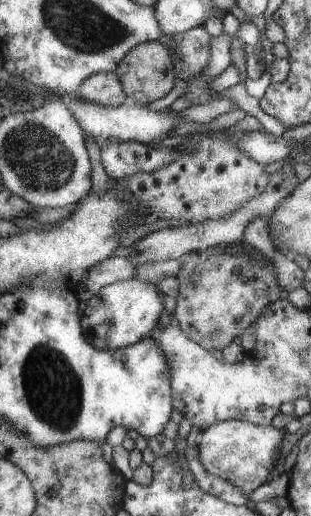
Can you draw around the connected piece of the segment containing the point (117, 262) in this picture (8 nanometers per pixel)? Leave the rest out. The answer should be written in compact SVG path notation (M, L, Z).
M110 256L89 267L85 278L92 286L100 288L120 280L131 279L133 273L134 267L131 267L126 256Z

